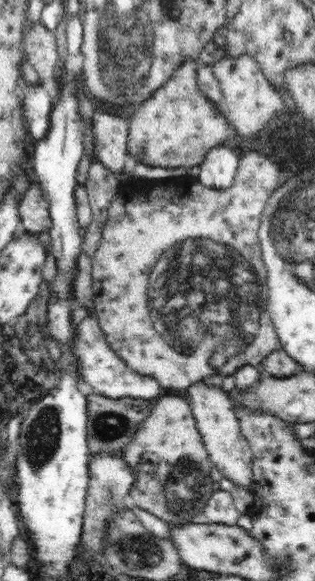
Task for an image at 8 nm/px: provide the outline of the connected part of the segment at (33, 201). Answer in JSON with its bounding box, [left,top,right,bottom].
[19,185,51,234]

